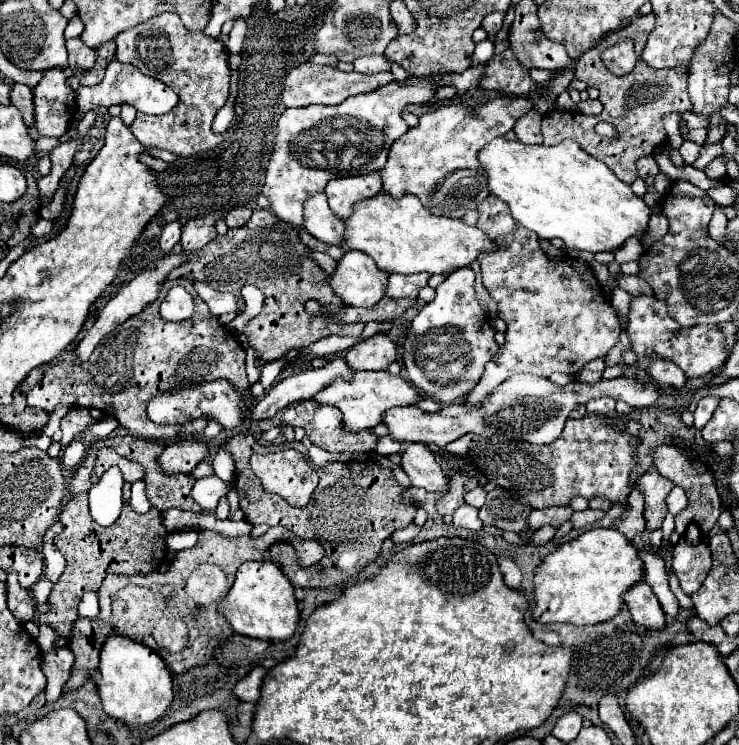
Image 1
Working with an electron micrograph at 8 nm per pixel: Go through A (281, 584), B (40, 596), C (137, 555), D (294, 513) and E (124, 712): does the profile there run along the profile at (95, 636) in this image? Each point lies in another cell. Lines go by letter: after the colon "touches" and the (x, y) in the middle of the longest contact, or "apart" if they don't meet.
A: touches (228, 592)
B: apart
C: touches (124, 574)
D: touches (294, 545)
E: touches (135, 642)

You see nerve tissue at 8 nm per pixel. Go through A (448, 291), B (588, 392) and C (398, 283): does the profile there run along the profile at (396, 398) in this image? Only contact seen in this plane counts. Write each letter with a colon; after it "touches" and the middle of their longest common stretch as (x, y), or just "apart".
A: touches (414, 386)
B: touches (393, 407)
C: apart

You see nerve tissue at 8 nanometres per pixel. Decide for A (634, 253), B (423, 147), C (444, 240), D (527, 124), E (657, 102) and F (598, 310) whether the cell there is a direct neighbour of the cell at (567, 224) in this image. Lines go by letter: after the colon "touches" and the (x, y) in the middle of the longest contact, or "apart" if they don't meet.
A: touches (629, 238)
B: touches (482, 166)
C: apart
D: touches (529, 143)
E: touches (590, 155)
F: touches (513, 217)

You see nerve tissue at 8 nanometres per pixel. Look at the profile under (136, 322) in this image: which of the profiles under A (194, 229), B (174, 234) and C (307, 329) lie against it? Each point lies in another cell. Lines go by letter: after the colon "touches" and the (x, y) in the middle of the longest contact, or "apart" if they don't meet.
A: apart
B: apart
C: touches (180, 277)

